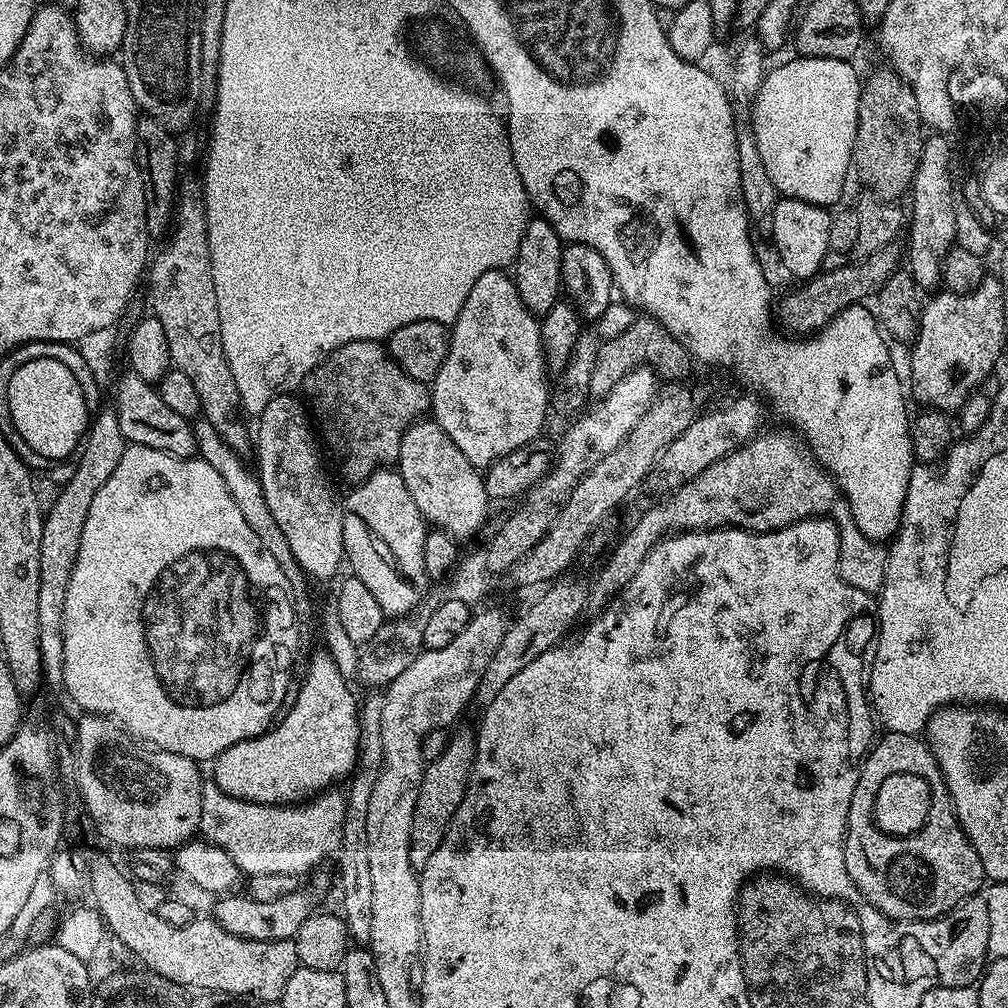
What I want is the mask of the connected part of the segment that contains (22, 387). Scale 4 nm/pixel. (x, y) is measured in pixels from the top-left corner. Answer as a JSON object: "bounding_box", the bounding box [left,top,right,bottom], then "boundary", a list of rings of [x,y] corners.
{"bounding_box":[8,358,90,462],"boundary":[[[54,358],[22,362],[8,383],[8,405],[20,441],[39,459],[64,462],[81,447],[90,423],[90,405],[82,394],[79,378],[70,374],[68,365]]]}

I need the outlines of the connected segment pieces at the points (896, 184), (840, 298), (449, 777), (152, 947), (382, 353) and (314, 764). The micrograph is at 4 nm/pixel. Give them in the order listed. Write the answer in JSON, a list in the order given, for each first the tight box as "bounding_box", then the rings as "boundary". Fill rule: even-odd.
[{"bounding_box":[854,66,926,201],"boundary":[[[883,66],[884,68],[880,68],[876,73],[873,74],[872,77],[865,79],[863,81],[861,90],[860,90],[860,105],[858,106],[858,126],[856,127],[856,150],[854,153],[854,168],[855,171],[860,171],[860,176],[865,180],[866,183],[869,184],[871,191],[875,193],[875,195],[879,196],[882,200],[891,200],[895,201],[896,196],[900,196],[909,191],[912,186],[912,179],[914,178],[914,174],[918,170],[918,166],[920,165],[920,159],[922,158],[922,150],[924,149],[924,141],[926,139],[926,129],[923,124],[920,122],[920,115],[918,114],[918,102],[914,98],[914,90],[911,88],[906,81],[899,76],[895,70],[895,68],[891,66]]]},{"bounding_box":[774,243,902,338],"boundary":[[[899,243],[888,244],[882,250],[863,258],[853,259],[841,269],[830,273],[819,271],[810,280],[803,281],[797,292],[789,296],[779,297],[774,316],[785,328],[783,331],[792,338],[803,338],[813,335],[826,327],[842,310],[855,304],[871,301],[882,290],[886,278],[897,271],[902,264],[902,248]],[[900,246],[900,248],[899,248]],[[869,299],[869,300],[868,300]],[[788,331],[788,332],[787,332]]]},{"bounding_box":[410,727,476,870],"boundary":[[[462,727],[458,734],[449,737],[447,748],[441,756],[429,761],[422,776],[419,796],[414,806],[413,825],[411,827],[410,860],[418,870],[424,868],[430,855],[444,841],[453,816],[461,805],[462,798],[468,791],[468,783],[472,777],[473,760],[476,757],[475,729]]]},{"bounding_box":[90,860,301,1001],"boundary":[[[104,860],[101,864],[91,865],[90,893],[96,901],[94,907],[104,920],[107,931],[112,932],[149,968],[151,975],[160,975],[170,982],[178,983],[182,987],[207,990],[215,994],[229,992],[232,996],[257,996],[260,1000],[279,1001],[282,990],[286,990],[286,982],[290,982],[290,974],[301,967],[296,953],[296,945],[290,940],[247,940],[230,934],[226,929],[211,918],[198,918],[190,926],[175,928],[170,922],[162,922],[159,912],[144,909],[138,902],[132,889],[133,881],[129,873],[115,868],[110,861]]]},{"bounding_box":[303,340,430,482],"boundary":[[[355,340],[324,357],[319,366],[304,380],[303,392],[303,399],[318,425],[323,443],[326,448],[328,443],[341,474],[352,480],[351,482],[365,480],[370,474],[395,465],[400,458],[400,447],[406,430],[430,408],[429,385],[425,381],[410,378],[410,374],[402,371],[388,355],[387,347],[375,340]]]},{"bounding_box":[211,655,361,804],"boundary":[[[331,655],[314,657],[296,692],[292,709],[290,704],[275,727],[263,736],[257,736],[255,740],[243,740],[222,750],[222,754],[216,757],[211,765],[211,779],[216,787],[222,789],[227,796],[255,804],[296,804],[313,794],[331,789],[335,785],[332,783],[343,776],[344,779],[351,777],[360,754],[361,709],[358,707],[358,700],[356,704],[356,696],[352,693],[348,680],[349,677],[340,671]]]}]

